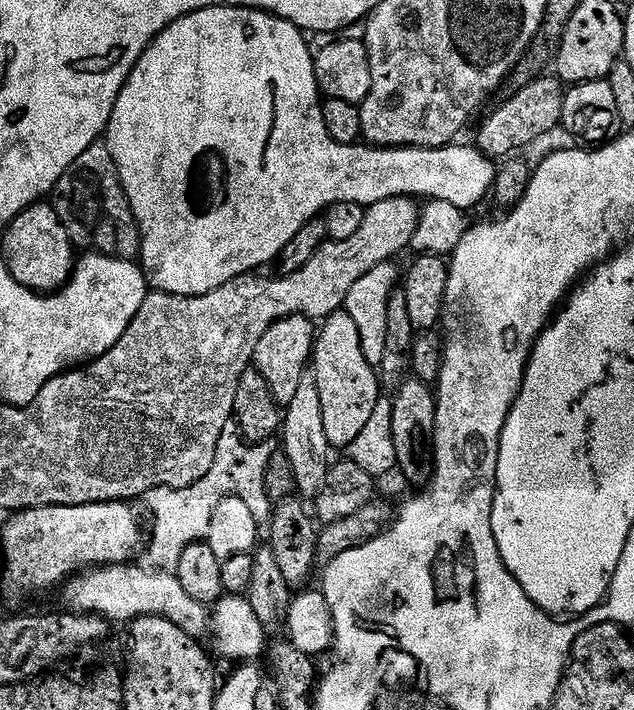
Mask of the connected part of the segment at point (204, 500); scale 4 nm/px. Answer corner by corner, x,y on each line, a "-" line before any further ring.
229,426
218,442
214,466
210,474
189,488
156,488
146,497
148,508
152,511
152,541
143,549
143,567
155,568
157,572
175,572
182,562
182,550
186,546
208,539
210,518
214,510
228,496
237,496
252,508
257,525
264,526
272,519
273,502
266,494
265,474
267,463
273,454
271,443
249,444
235,427

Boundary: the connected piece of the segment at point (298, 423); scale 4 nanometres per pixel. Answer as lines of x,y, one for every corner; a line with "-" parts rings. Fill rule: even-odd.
315,371
302,374
302,382
298,385
295,397
282,412
282,451
293,467
296,487
305,497
312,498
320,492
327,480
330,459
330,445
326,438
326,430
322,426
322,398
318,398
318,378

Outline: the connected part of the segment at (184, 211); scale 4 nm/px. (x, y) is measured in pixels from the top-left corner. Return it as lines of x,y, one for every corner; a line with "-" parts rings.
203,8
191,12
181,20
175,20
163,28
152,39
152,45
138,58
134,70
128,75
124,89
118,94
112,106
112,117
106,129
106,143
116,163
120,181
132,213
136,215
136,225
140,227
139,263
144,263
144,272
148,275
151,287
157,292
175,296
201,296
218,290
226,282
239,276
255,273
263,264
279,257
280,252
302,230
308,220
315,220
333,204
354,202
355,204
377,204
395,196
410,196
450,202
469,210
484,199
489,199
493,191
497,165
485,156
479,148
463,148
460,142
453,142
442,148
382,148
369,146
364,142
339,144
330,138
326,122
322,118
322,93
316,81
316,61
313,49
308,49
305,33
281,16
272,16
268,12
257,12
255,8

